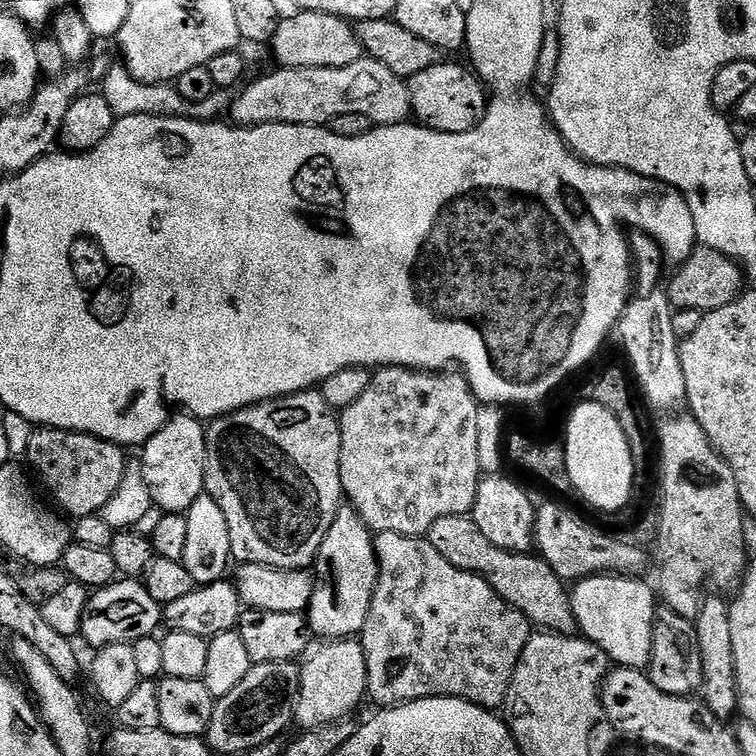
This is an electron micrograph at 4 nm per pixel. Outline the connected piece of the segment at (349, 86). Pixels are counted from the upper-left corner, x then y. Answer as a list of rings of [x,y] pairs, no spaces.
[[[361,58],[358,62],[350,62],[350,66],[341,68],[277,67],[275,71],[258,77],[250,84],[245,83],[233,95],[230,109],[231,123],[241,128],[253,128],[263,124],[328,126],[331,125],[334,118],[338,118],[338,114],[366,114],[366,118],[370,118],[373,125],[387,126],[405,123],[412,116],[412,103],[405,77],[394,74],[394,70],[390,70],[390,66],[382,66],[382,62],[377,60]]]

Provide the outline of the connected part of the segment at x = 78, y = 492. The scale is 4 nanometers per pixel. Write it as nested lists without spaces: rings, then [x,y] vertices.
[[[40,426],[30,438],[26,460],[32,463],[31,471],[40,475],[41,482],[56,499],[55,507],[69,517],[79,518],[103,513],[106,502],[114,498],[130,463],[124,452],[121,445],[85,432]]]

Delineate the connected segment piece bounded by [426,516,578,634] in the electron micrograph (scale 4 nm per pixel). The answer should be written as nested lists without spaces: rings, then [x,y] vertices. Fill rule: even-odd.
[[[468,516],[438,518],[438,522],[430,526],[426,539],[434,546],[434,550],[438,550],[438,554],[442,554],[442,558],[446,558],[446,562],[458,566],[458,570],[466,570],[486,578],[486,582],[494,586],[496,593],[537,629],[565,634],[577,631],[569,589],[539,554],[511,552],[494,546],[494,542],[488,541]]]

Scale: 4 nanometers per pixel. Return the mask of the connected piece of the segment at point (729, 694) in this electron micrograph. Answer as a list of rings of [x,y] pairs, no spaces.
[[[705,595],[704,602],[700,605],[700,613],[694,621],[698,630],[698,647],[702,654],[702,674],[704,675],[702,702],[718,719],[725,722],[731,721],[731,716],[740,712],[740,691],[738,674],[734,666],[734,641],[730,635],[729,607],[729,601],[723,595]]]

